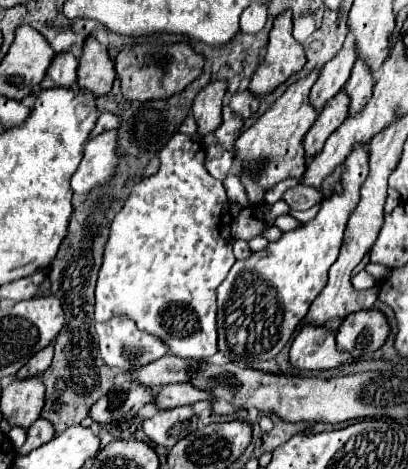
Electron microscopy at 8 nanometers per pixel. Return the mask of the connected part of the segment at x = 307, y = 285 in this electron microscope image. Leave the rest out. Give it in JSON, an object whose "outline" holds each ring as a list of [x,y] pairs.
{"outline":[[[355,146],[355,150],[349,154],[349,158],[345,160],[347,172],[343,172],[343,192],[345,196],[337,194],[331,198],[325,198],[321,202],[321,210],[319,214],[307,222],[305,226],[291,230],[291,232],[283,232],[281,238],[277,242],[271,242],[265,250],[261,252],[253,252],[247,260],[237,260],[229,272],[229,276],[223,280],[223,284],[217,288],[217,332],[219,332],[219,352],[223,352],[225,358],[229,358],[231,362],[263,362],[263,360],[271,360],[275,358],[283,346],[291,340],[297,324],[303,320],[303,316],[307,314],[311,302],[321,294],[321,290],[327,284],[327,272],[333,266],[333,262],[339,256],[339,248],[341,248],[341,240],[343,240],[343,232],[345,232],[345,224],[347,224],[347,216],[351,214],[351,210],[355,208],[355,204],[359,202],[359,188],[363,184],[363,180],[369,174],[369,166],[367,166],[367,148],[365,146]]]}

